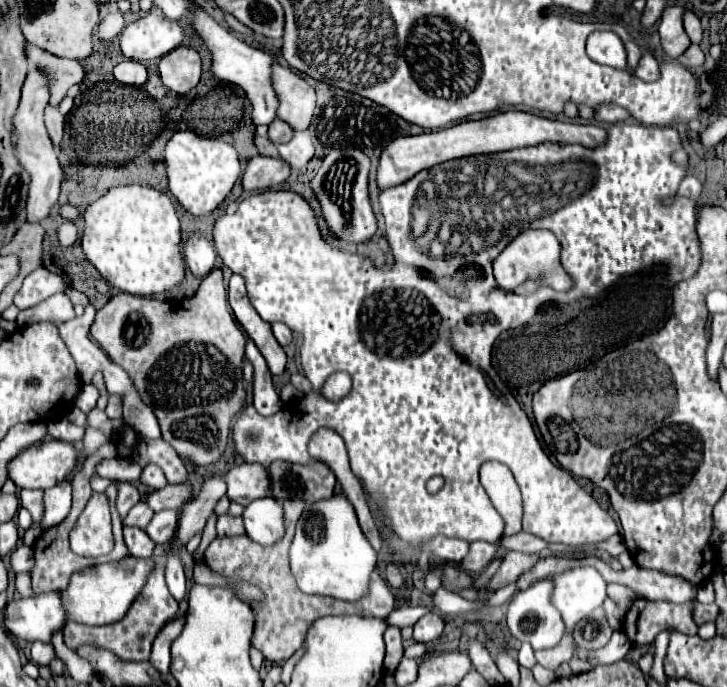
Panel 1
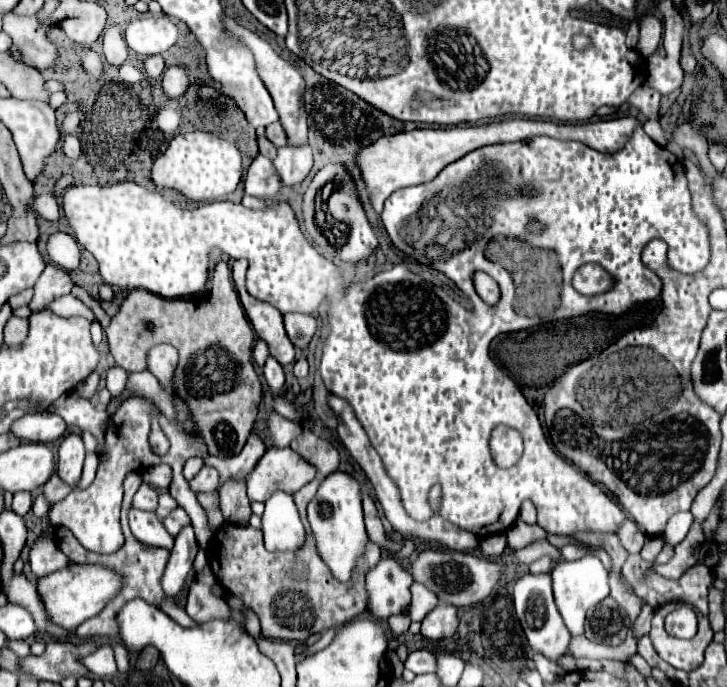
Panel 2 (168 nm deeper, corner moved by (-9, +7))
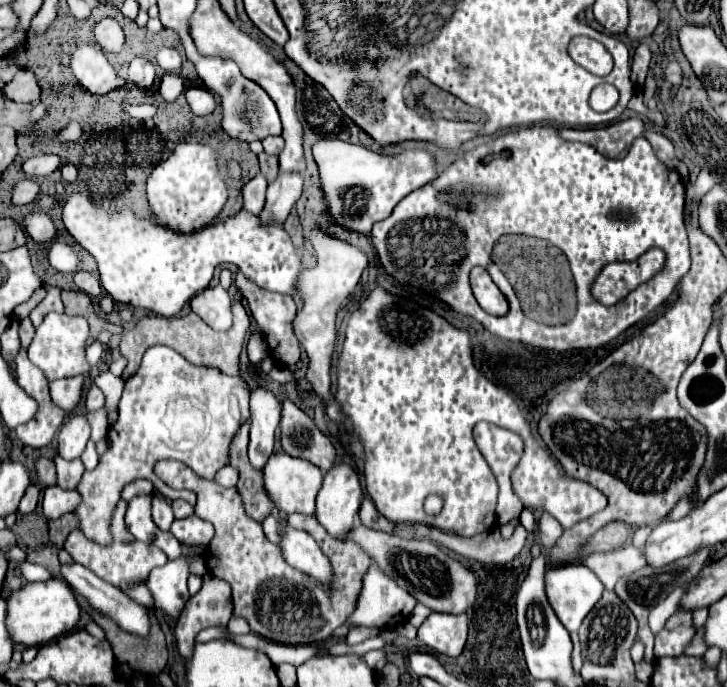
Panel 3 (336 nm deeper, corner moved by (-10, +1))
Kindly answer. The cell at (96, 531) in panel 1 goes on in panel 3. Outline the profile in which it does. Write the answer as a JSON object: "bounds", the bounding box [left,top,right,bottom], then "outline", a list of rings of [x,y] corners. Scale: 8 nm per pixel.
{"bounds":[76,345,250,545],"outline":[[[154,345],[144,353],[144,359],[140,363],[140,369],[134,373],[132,379],[126,379],[124,385],[124,393],[120,399],[120,415],[118,421],[110,427],[108,431],[108,451],[104,453],[104,457],[100,459],[98,467],[94,471],[86,471],[78,491],[82,495],[82,503],[76,509],[76,513],[80,515],[80,529],[84,531],[86,537],[94,539],[100,545],[108,545],[110,543],[110,517],[112,511],[116,507],[116,501],[120,501],[120,489],[134,481],[134,479],[148,479],[154,483],[154,487],[166,497],[166,499],[184,499],[188,503],[196,503],[196,493],[194,491],[176,491],[170,489],[166,483],[162,483],[156,475],[154,475],[154,463],[158,459],[178,459],[182,463],[186,463],[196,475],[204,477],[204,479],[214,479],[214,475],[218,473],[218,469],[222,469],[224,465],[228,465],[228,449],[232,443],[232,437],[236,435],[236,429],[240,429],[242,423],[246,423],[250,419],[250,411],[248,411],[248,383],[236,375],[226,375],[220,373],[218,369],[208,369],[208,367],[196,367],[192,363],[188,363],[180,353],[176,353],[174,349],[168,349],[164,345]]]}

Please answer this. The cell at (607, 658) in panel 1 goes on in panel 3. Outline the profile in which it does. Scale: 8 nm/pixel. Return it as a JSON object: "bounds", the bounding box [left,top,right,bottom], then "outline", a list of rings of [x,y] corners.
{"bounds":[544,563,604,633],"outline":[[[570,563],[570,565],[560,565],[560,567],[550,567],[546,571],[544,591],[556,617],[572,633],[572,631],[578,631],[578,619],[584,619],[588,611],[596,605],[596,601],[602,597],[604,585],[590,569],[586,569],[586,565]]]}

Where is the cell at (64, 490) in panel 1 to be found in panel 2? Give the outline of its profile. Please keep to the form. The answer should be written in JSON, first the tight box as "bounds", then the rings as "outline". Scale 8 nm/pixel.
{"bounds":[57,435,85,489],"outline":[[[69,435],[59,447],[59,459],[57,459],[57,475],[75,489],[81,479],[81,467],[85,459],[85,447],[79,435]]]}

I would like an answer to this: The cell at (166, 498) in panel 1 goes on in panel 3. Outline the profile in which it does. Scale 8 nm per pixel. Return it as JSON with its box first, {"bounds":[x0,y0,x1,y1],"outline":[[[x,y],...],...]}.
{"bounds":[214,465,238,487],"outline":[[[232,465],[222,467],[222,469],[216,473],[216,479],[214,479],[214,481],[220,483],[220,485],[224,485],[224,487],[232,487],[232,485],[236,485],[236,481],[238,481],[236,467],[232,467]]]}

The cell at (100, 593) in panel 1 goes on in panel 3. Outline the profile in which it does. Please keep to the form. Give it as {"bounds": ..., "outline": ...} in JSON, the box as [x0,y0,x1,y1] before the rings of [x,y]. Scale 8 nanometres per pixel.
{"bounds":[6,579,82,647],"outline":[[[48,579],[44,583],[26,583],[6,599],[6,621],[8,631],[12,631],[12,643],[38,647],[50,643],[52,639],[72,631],[78,625],[82,607],[74,599],[66,583],[58,579]]]}

